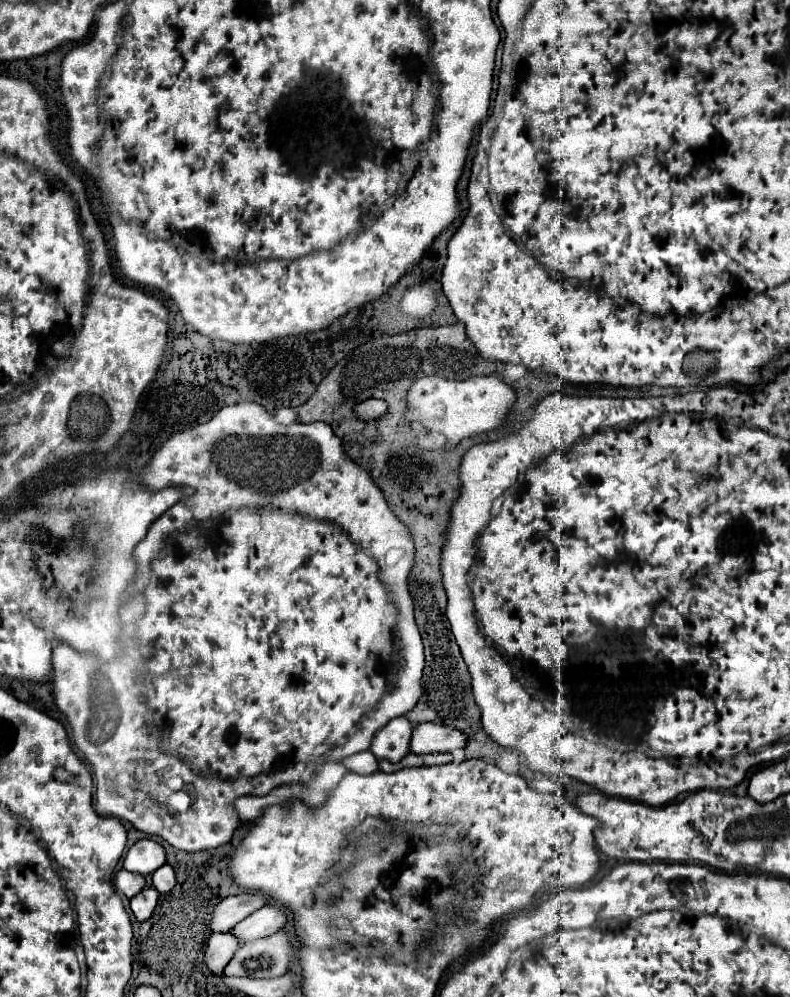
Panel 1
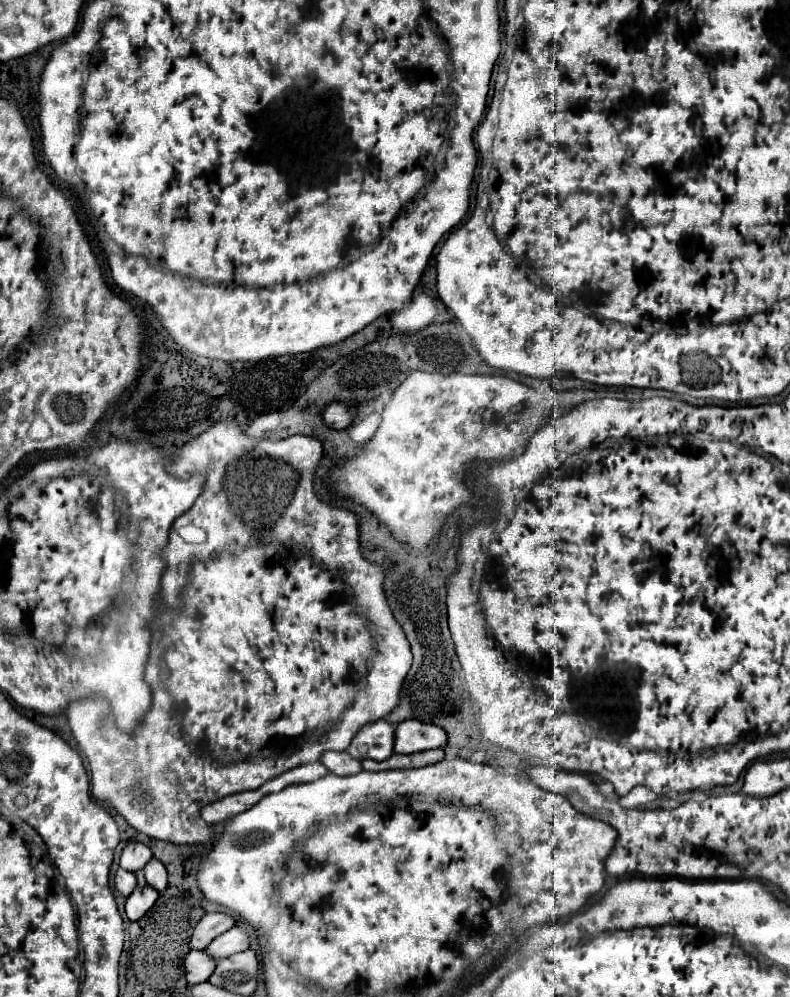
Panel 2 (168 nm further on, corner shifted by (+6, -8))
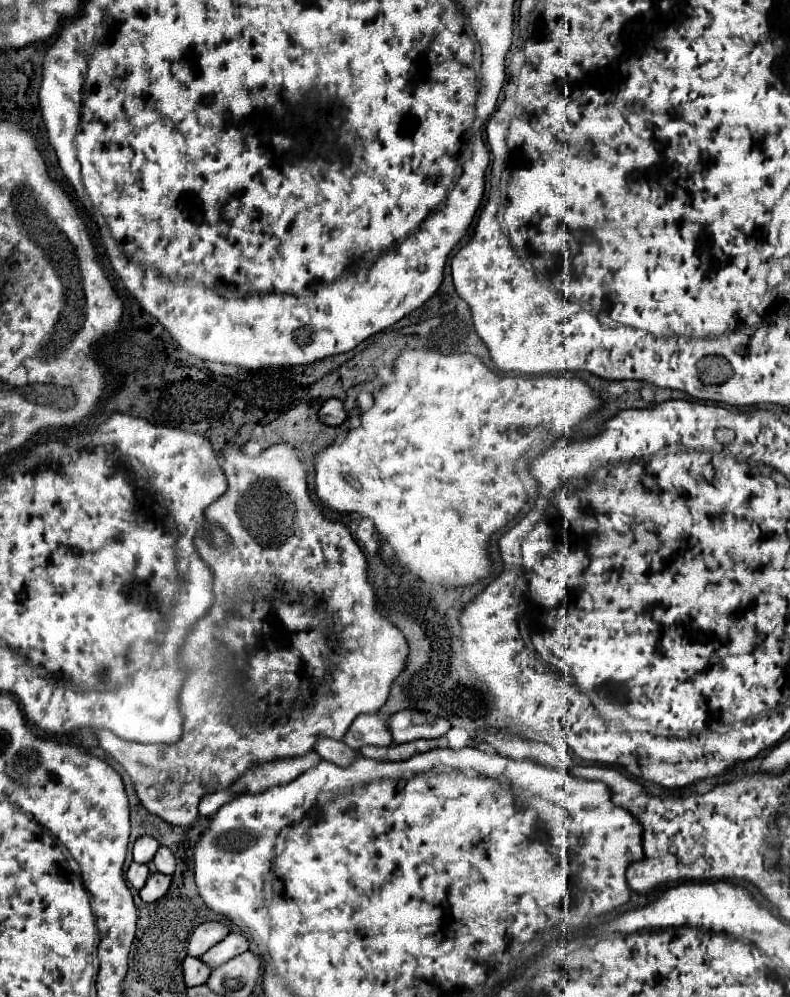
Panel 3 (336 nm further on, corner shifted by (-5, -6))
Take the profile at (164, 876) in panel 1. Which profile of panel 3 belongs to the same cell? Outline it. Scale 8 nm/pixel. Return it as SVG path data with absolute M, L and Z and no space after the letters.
M159 847L153 863L155 863L159 873L165 873L165 875L173 875L175 873L175 857L169 851L169 847Z

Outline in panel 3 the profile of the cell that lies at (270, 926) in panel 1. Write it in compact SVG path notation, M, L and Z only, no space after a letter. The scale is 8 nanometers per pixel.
M229 933L223 941L219 941L217 945L213 945L205 955L201 955L201 959L209 965L209 967L219 967L223 963L227 963L229 959L241 955L243 951L249 949L249 943L245 939L243 933Z

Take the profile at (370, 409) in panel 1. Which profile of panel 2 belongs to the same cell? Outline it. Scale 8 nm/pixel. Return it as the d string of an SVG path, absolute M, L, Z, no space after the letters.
M330 403L330 407L326 407L322 411L322 419L332 429L346 429L352 423L354 415L350 413L350 409L346 405L342 405L342 403Z

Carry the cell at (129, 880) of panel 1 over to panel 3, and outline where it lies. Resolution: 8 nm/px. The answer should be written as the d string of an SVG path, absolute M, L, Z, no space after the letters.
M131 863L131 867L127 869L127 881L139 891L143 889L145 881L149 879L149 869L147 865L139 865L139 863Z

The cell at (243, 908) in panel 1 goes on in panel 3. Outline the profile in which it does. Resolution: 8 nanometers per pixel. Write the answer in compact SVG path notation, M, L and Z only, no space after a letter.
M207 921L207 923L199 925L189 939L189 955L201 957L215 943L223 941L227 937L227 933L229 933L229 927L221 921Z

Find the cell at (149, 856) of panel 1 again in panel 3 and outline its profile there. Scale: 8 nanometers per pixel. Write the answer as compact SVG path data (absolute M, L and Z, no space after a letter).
M139 837L133 845L133 861L135 863L149 863L159 849L159 841L153 837Z

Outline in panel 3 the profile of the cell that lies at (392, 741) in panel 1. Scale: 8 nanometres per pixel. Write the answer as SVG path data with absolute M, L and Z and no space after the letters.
M377 713L359 715L353 721L353 725L349 727L349 731L347 731L343 741L355 751L359 751L363 745L373 745L373 747L391 747L393 745L389 725Z

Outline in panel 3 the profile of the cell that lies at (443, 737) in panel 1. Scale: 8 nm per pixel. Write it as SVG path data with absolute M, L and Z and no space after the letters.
M403 711L389 719L389 729L395 743L409 743L415 739L439 739L451 729L451 725L433 713Z

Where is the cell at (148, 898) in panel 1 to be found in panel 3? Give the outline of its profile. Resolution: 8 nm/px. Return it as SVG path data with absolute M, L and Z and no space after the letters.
M155 873L147 879L145 887L139 891L143 903L153 903L157 899L161 899L167 891L169 891L169 885L171 885L171 877L167 875L161 875L161 873Z

